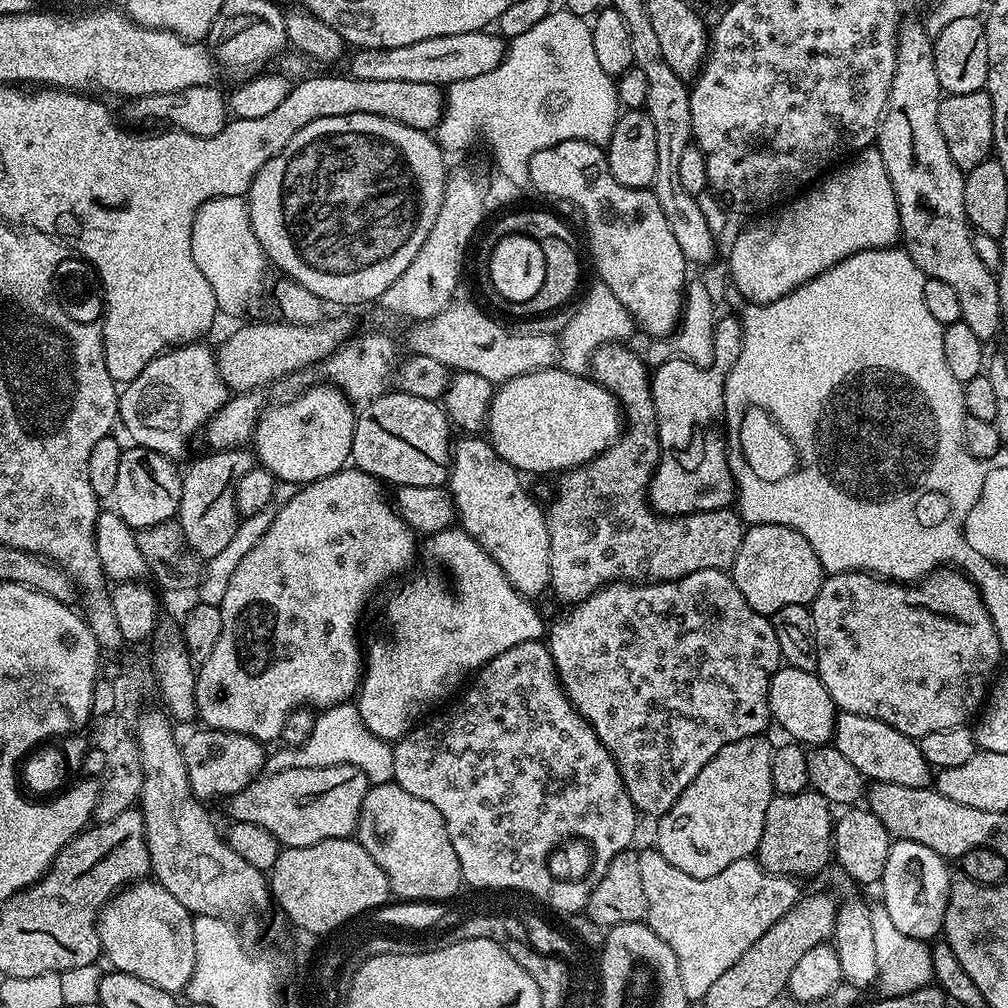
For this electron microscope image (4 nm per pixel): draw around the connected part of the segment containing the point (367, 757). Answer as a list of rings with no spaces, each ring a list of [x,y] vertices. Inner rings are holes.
[[[345,702],[343,704],[334,704],[331,708],[325,708],[319,713],[314,722],[314,728],[310,730],[310,736],[306,742],[299,746],[281,747],[281,752],[276,752],[267,757],[266,768],[269,773],[281,772],[287,768],[321,768],[322,766],[358,766],[362,774],[366,774],[369,785],[386,784],[392,780],[394,774],[394,754],[392,753],[393,745],[384,741],[374,734],[370,734],[368,727],[362,722],[360,712],[357,711],[355,703]]]

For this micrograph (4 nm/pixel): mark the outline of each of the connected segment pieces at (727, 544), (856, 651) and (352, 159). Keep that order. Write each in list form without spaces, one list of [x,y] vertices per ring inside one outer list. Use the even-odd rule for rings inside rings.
[[[603,343],[591,356],[590,372],[598,383],[609,388],[617,400],[622,405],[622,416],[626,421],[626,431],[621,435],[616,443],[610,445],[607,450],[600,456],[596,456],[588,464],[580,468],[569,468],[567,472],[559,477],[560,485],[556,488],[556,497],[552,500],[552,505],[547,505],[546,515],[548,517],[548,533],[550,534],[550,592],[553,592],[560,600],[567,602],[579,602],[584,600],[590,594],[594,594],[599,588],[605,588],[607,584],[617,582],[655,582],[657,580],[677,580],[686,574],[694,574],[698,570],[710,570],[719,568],[721,570],[731,569],[734,558],[738,558],[738,546],[742,546],[742,538],[746,531],[746,525],[740,518],[739,511],[731,507],[710,510],[709,512],[695,512],[685,516],[661,516],[652,510],[652,505],[648,502],[648,483],[652,481],[652,475],[656,472],[656,463],[660,461],[660,443],[656,433],[656,411],[652,401],[652,381],[650,379],[650,368],[643,359],[640,360],[631,352],[630,349],[624,348],[623,343]]]
[[[937,570],[911,586],[904,582],[893,582],[866,572],[833,572],[825,579],[818,594],[812,599],[810,607],[814,618],[814,638],[818,654],[815,673],[825,684],[825,688],[837,709],[850,714],[862,714],[866,718],[878,718],[878,722],[886,722],[886,726],[894,726],[894,730],[913,738],[934,734],[934,730],[965,727],[981,711],[982,705],[989,695],[990,685],[1001,667],[999,664],[1002,653],[998,634],[994,630],[994,622],[986,610],[984,600],[980,597],[980,592],[975,584],[956,570]]]
[[[346,114],[334,118],[316,117],[309,124],[301,124],[292,138],[284,141],[284,148],[254,178],[251,188],[246,193],[248,213],[254,234],[260,243],[265,257],[281,268],[289,280],[296,280],[306,286],[317,297],[332,304],[364,304],[367,300],[379,301],[380,295],[410,266],[426,242],[427,235],[434,227],[435,218],[442,207],[446,169],[444,170],[445,153],[439,144],[425,129],[411,128],[400,120],[391,120],[386,116],[374,114]]]

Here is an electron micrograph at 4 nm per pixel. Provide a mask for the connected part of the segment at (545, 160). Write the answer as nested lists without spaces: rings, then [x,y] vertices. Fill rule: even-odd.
[[[567,140],[546,150],[538,150],[534,158],[530,158],[528,184],[536,187],[544,196],[569,200],[574,207],[584,211],[584,224],[588,227],[588,248],[596,259],[595,275],[622,302],[635,319],[640,332],[644,331],[648,338],[669,335],[679,325],[686,299],[686,292],[683,292],[686,261],[654,192],[648,188],[622,186],[622,182],[618,182],[618,178],[610,174],[607,151],[601,145],[585,140]]]

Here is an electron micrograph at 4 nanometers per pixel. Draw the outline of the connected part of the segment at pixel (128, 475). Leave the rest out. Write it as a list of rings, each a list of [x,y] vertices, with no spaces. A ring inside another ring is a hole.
[[[124,448],[122,462],[118,462],[118,482],[114,485],[114,511],[134,529],[158,526],[171,521],[179,513],[182,498],[182,472],[169,457],[149,448]]]

